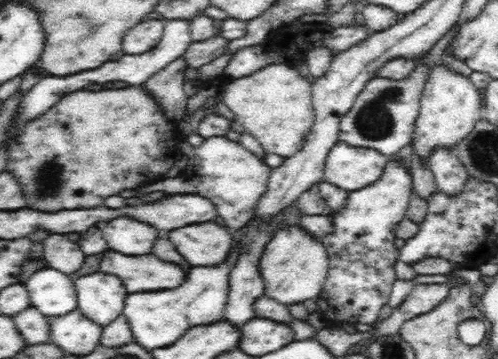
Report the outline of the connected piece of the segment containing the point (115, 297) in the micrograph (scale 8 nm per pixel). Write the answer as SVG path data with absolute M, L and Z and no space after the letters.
M95 271L88 275L74 278L77 293L77 306L89 320L107 326L117 316L121 316L127 290L121 286L119 278L112 274L101 274Z

